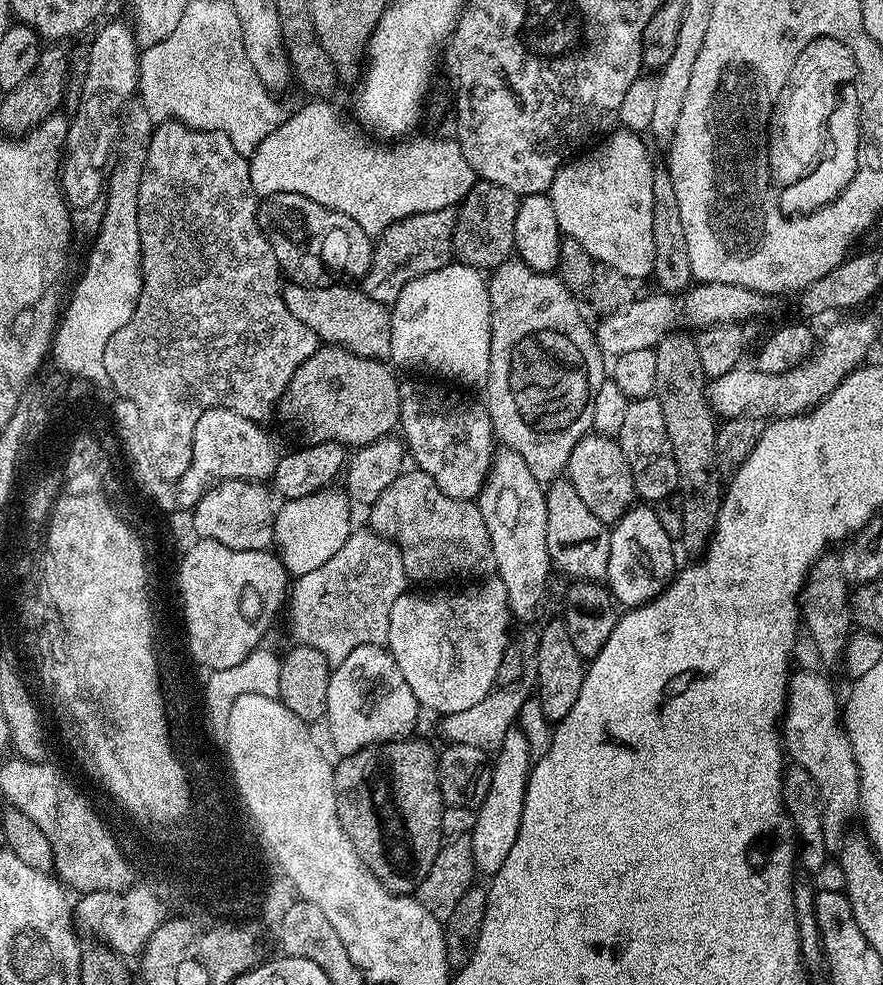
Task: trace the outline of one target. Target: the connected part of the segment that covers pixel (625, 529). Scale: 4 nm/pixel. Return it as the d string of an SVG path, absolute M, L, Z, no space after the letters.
M640 502L610 528L610 566L606 587L612 599L625 609L650 602L664 591L677 571L676 556L672 553L674 540L662 530L655 507Z

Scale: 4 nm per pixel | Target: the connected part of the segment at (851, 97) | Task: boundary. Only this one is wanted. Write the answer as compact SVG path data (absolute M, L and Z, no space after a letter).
M844 85L841 89L834 110L828 119L828 139L830 145L828 156L820 160L818 166L809 175L780 188L777 193L779 208L785 216L795 218L806 213L812 213L830 201L834 201L844 192L849 182L857 172L858 150L860 149L862 98L855 85Z

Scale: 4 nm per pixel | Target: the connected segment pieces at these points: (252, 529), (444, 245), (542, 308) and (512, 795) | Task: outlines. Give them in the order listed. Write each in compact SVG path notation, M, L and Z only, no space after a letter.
M223 480L214 484L208 499L193 509L196 527L212 540L222 542L222 546L265 551L273 543L274 503L273 493L268 493L264 487L255 480Z
M456 208L435 210L406 217L389 226L375 241L372 250L372 265L362 281L362 291L374 302L392 305L402 294L406 282L430 274L430 270L442 270L442 266L453 263L452 243L456 225Z
M509 258L503 264L497 266L488 280L488 297L490 298L490 314L492 315L492 333L490 334L490 374L486 381L488 388L488 413L492 423L492 431L496 433L497 441L509 448L513 448L518 454L522 454L522 460L526 466L530 466L530 474L542 482L551 482L565 475L568 459L574 450L574 446L582 437L593 431L592 419L594 418L594 398L596 391L604 385L606 379L606 357L596 344L596 333L593 325L584 321L580 308L576 305L577 297L560 280L559 275L550 272L536 272L530 266L526 266L519 258Z
M513 726L501 746L495 751L494 766L491 765L491 782L487 788L486 798L476 810L476 824L469 833L471 850L477 871L491 876L502 868L506 857L510 854L517 832L521 828L521 812L525 802L525 790L534 757L525 734L518 726Z

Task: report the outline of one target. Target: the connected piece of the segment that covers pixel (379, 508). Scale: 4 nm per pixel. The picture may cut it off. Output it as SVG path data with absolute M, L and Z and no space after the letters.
M419 470L401 471L400 476L370 505L372 512L371 531L385 536L398 546L402 554L404 569L409 581L416 580L460 580L456 582L476 582L495 573L496 555L490 546L490 530L482 519L479 503L470 500L450 498L442 492L430 478L430 474Z

